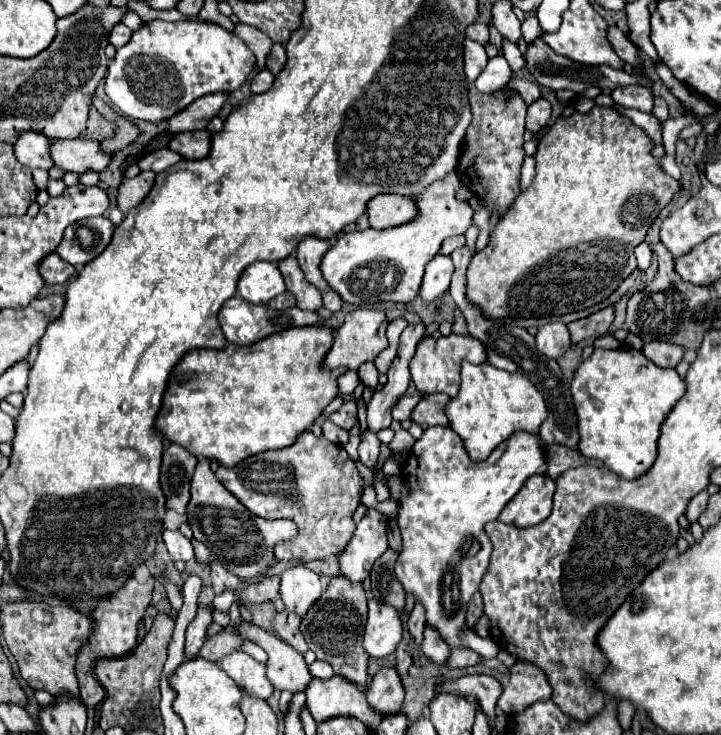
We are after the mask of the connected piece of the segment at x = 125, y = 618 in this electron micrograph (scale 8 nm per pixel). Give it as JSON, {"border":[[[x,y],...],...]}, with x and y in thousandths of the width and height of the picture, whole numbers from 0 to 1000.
{"border":[[[183,784],[166,803],[136,816],[133,827],[128,830],[128,838],[125,838],[128,860],[125,860],[117,882],[111,882],[105,890],[105,920],[108,920],[111,947],[117,952],[117,958],[136,961],[144,952],[146,939],[141,931],[133,925],[133,920],[128,914],[128,903],[136,895],[166,895],[166,893],[175,893],[178,887],[183,887],[183,882],[189,879],[189,868],[191,868],[191,846],[200,841],[200,830],[208,822],[211,803],[214,803],[211,784],[202,792],[191,792]]]}

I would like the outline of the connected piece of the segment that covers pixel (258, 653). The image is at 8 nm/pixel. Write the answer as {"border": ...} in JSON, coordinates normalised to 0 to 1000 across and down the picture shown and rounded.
{"border":[[[344,871],[344,873],[338,873],[338,876],[333,879],[333,884],[336,884],[336,887],[341,887],[341,890],[347,890],[350,895],[355,895],[358,901],[369,903],[369,887],[366,887],[366,884],[363,884],[363,879],[358,879],[355,873]]]}

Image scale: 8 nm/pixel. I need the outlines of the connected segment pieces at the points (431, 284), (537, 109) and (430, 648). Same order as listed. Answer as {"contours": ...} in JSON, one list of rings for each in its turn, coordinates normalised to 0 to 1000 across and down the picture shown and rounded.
{"contours":[[[[605,346],[591,362],[588,384],[583,392],[583,405],[588,411],[599,411],[599,408],[610,405],[621,395],[627,373],[630,373],[630,359],[627,359],[624,348]]],[[[746,133],[732,144],[730,155],[730,177],[749,180],[763,163],[763,139],[757,133]]],[[[599,854],[588,857],[585,887],[602,903],[616,903],[621,898],[621,893],[624,893],[624,882],[616,876],[616,871],[610,871],[610,865],[605,865],[605,860],[599,860]]]]}

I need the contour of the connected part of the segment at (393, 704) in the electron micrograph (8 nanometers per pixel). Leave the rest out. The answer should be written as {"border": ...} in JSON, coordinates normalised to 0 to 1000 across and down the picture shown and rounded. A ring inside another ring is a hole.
{"border":[[[530,909],[508,936],[508,952],[513,963],[530,974],[549,971],[560,955],[560,933],[555,931],[555,920],[549,920],[549,909]]]}

